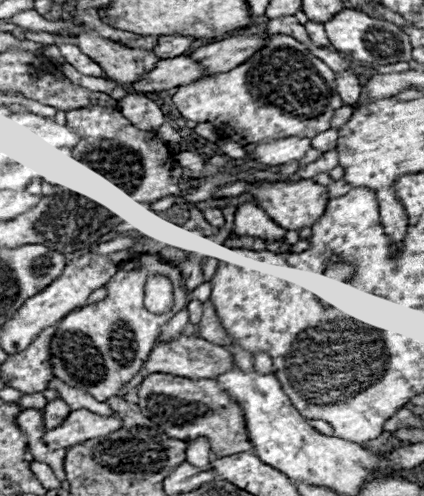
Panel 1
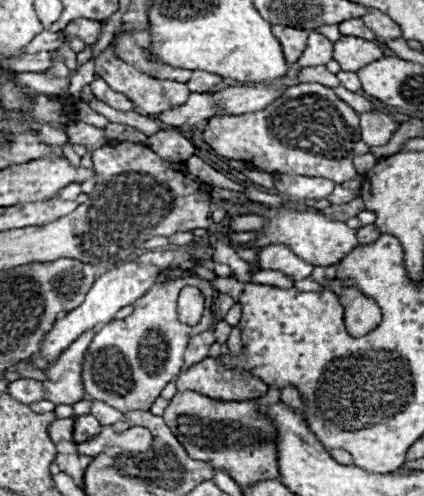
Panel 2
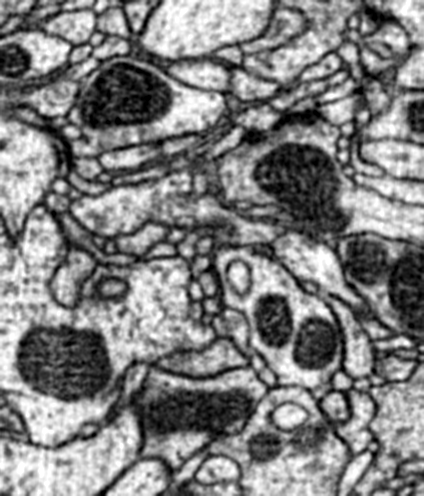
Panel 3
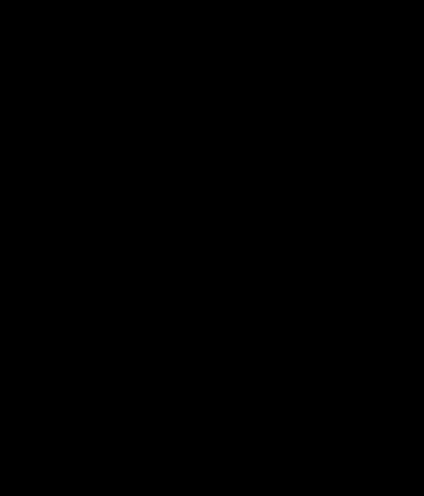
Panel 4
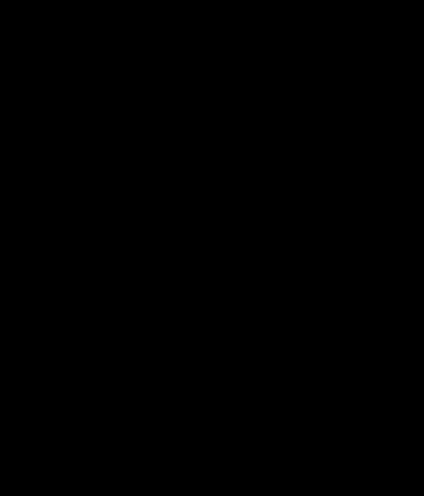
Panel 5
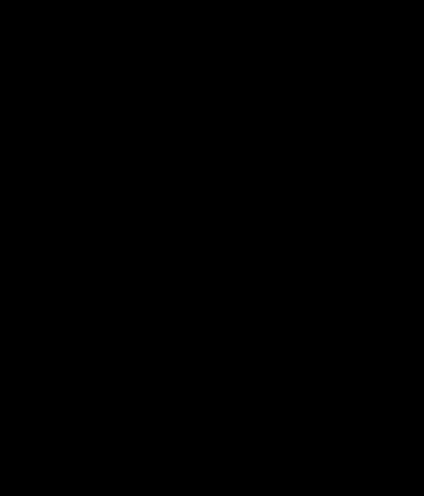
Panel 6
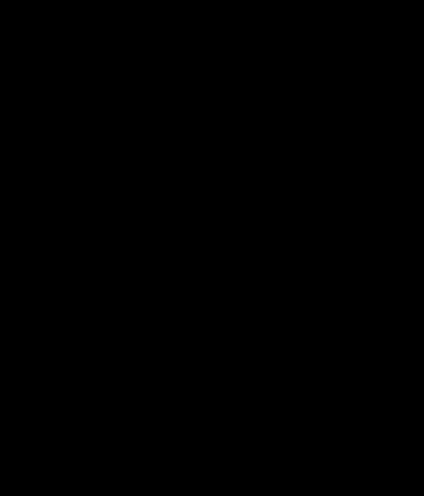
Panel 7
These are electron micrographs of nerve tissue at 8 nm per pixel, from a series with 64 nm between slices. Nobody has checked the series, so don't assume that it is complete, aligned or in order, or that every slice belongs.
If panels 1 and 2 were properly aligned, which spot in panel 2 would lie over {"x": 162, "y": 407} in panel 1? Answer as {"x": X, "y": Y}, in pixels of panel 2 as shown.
{"x": 188, "y": 424}

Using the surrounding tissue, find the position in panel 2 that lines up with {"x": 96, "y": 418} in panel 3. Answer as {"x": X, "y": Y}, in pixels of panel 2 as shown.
{"x": 331, "y": 446}

